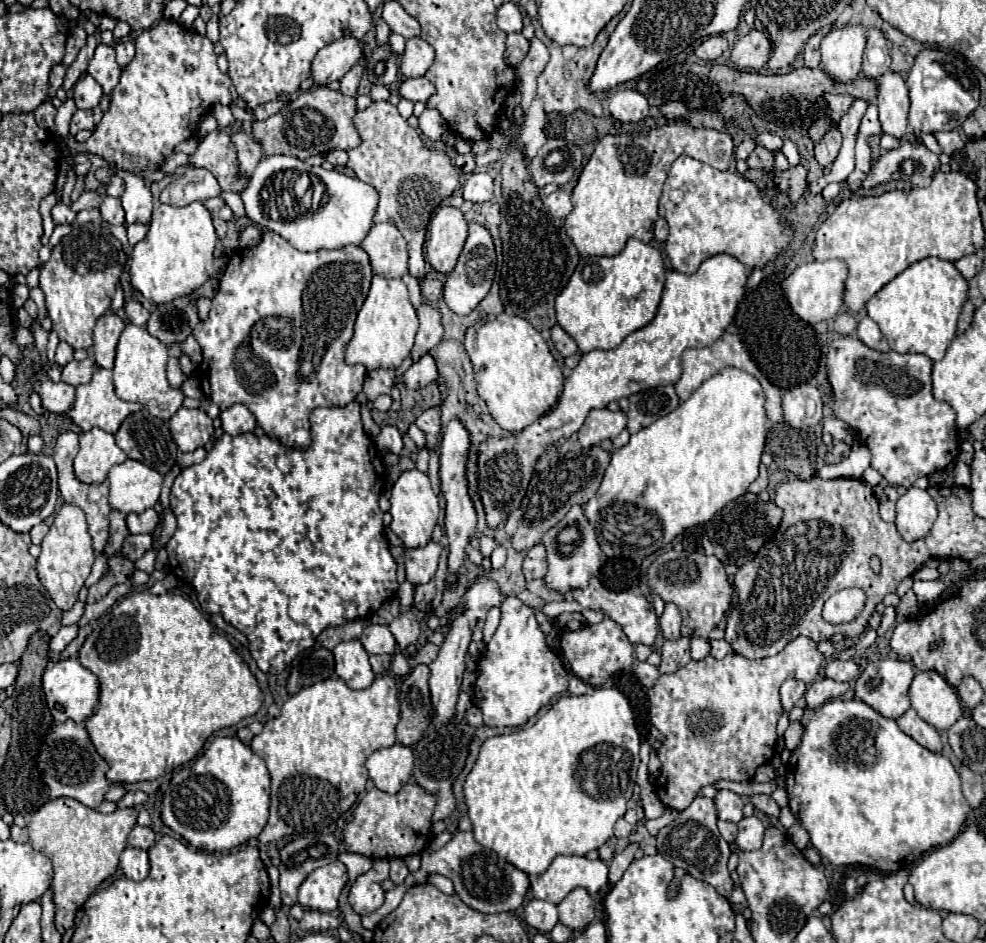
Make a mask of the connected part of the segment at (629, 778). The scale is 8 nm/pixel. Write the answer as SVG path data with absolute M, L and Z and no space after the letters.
M599 687L593 693L581 695L581 697L565 695L555 705L551 705L551 709L541 710L534 719L533 722L529 720L525 725L517 727L509 735L497 735L485 739L479 749L477 761L463 783L463 797L465 797L465 805L467 805L467 815L473 825L475 841L479 845L495 851L499 857L505 857L507 863L515 865L517 869L521 869L527 875L545 873L557 855L587 855L589 851L599 849L603 843L607 843L613 837L615 821L619 817L623 817L627 811L627 801L633 795L633 785L635 785L637 767L639 767L639 733L635 727L633 711L631 711L625 695L621 691L617 691L615 687L611 687L611 689Z

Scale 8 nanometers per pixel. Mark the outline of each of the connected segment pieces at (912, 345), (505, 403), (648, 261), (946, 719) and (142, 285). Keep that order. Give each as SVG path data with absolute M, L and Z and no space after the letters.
M937 257L921 259L883 285L867 301L867 313L871 319L863 317L859 321L857 337L877 351L889 351L891 347L897 353L923 353L933 361L939 361L955 337L957 319L967 301L967 293L967 281L951 261Z
M507 313L489 317L467 329L465 349L473 363L477 393L505 431L525 429L555 405L563 389L563 373L549 345L527 319Z
M629 239L625 249L615 257L579 259L577 269L571 275L571 281L565 285L563 293L559 293L559 297L555 299L557 323L575 339L577 347L583 353L589 353L593 349L615 349L629 333L645 327L655 317L663 293L663 283L665 283L665 269L661 253L639 239Z
M919 671L915 675L909 699L917 715L937 731L947 731L963 715L957 691L935 671Z
M191 203L187 207L159 205L153 211L149 233L133 247L131 283L145 299L157 305L173 301L177 297L185 297L207 279L219 279L225 272L228 258L222 256L215 261L215 245L217 235L211 213L205 209L203 203Z

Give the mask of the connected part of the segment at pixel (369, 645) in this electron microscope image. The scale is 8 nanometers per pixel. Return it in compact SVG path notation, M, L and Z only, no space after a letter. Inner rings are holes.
M387 625L365 627L359 641L369 655L373 655L373 653L389 653L391 655L397 647L397 641L395 641L395 637L393 637L393 633L389 631Z

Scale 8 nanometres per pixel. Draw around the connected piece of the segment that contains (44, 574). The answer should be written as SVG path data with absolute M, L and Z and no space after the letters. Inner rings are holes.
M65 503L59 509L59 513L55 515L55 519L49 527L49 533L43 537L41 555L37 559L39 579L45 585L45 589L51 593L57 607L61 607L63 611L71 609L73 603L77 601L77 593L91 573L93 557L95 557L93 541L91 541L89 529L87 529L87 517L85 517L83 509L79 509L77 505Z

